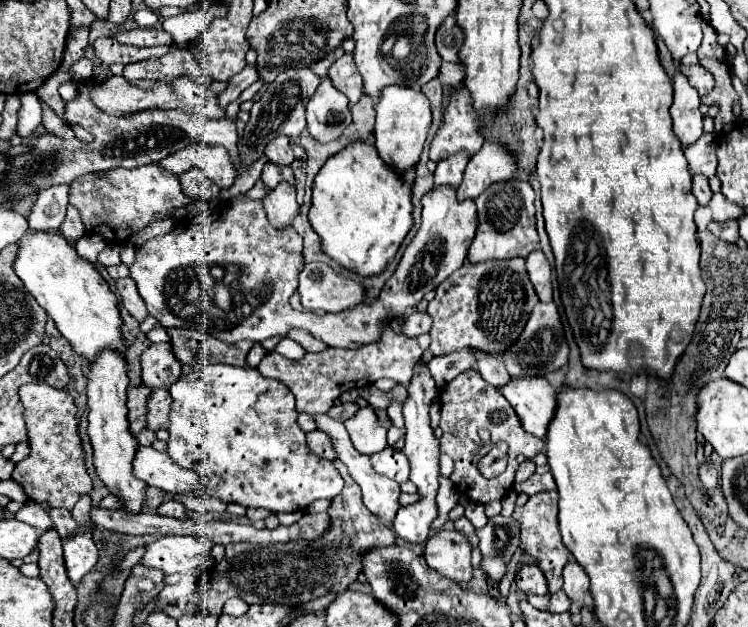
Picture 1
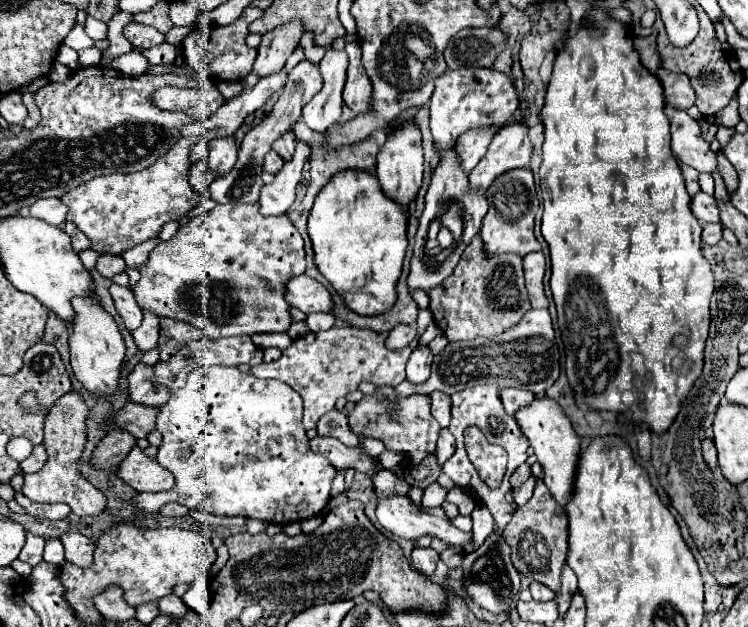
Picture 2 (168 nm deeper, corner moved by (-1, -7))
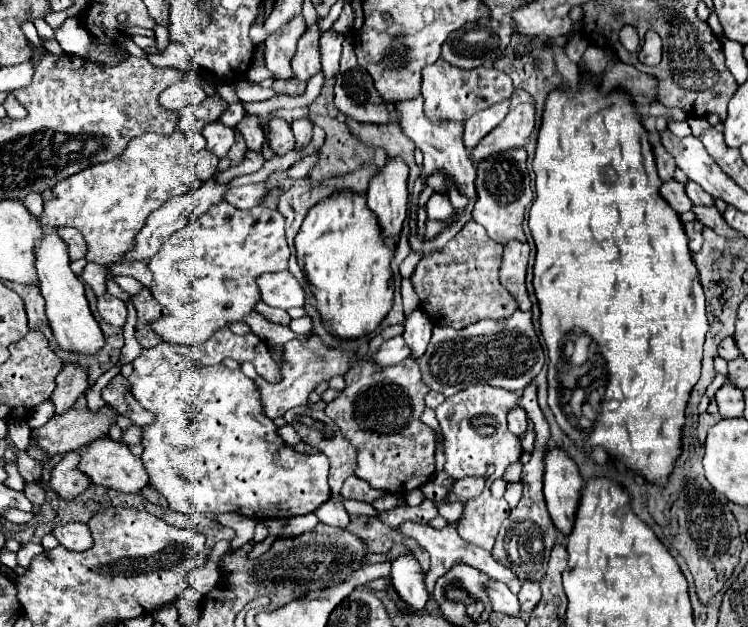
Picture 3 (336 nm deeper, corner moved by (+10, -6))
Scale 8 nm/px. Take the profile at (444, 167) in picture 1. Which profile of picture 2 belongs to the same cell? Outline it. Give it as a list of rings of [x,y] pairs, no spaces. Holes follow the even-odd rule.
[[[488,128],[484,132],[466,132],[464,136],[460,136],[460,140],[456,142],[454,150],[456,150],[456,156],[460,160],[460,166],[462,166],[462,170],[466,174],[472,172],[472,168],[486,154],[486,148],[488,148],[492,136],[496,134],[496,130],[498,128]]]

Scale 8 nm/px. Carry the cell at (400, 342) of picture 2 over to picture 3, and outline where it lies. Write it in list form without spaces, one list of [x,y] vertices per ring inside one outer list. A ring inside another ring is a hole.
[[[391,325],[383,333],[373,337],[369,341],[369,353],[363,359],[357,359],[349,371],[345,373],[345,389],[333,399],[327,407],[325,413],[341,427],[343,435],[359,447],[359,465],[355,469],[355,475],[363,481],[367,481],[373,489],[385,491],[385,493],[409,493],[413,489],[423,487],[435,473],[435,431],[419,421],[423,409],[425,409],[425,395],[431,391],[423,379],[419,364],[411,357],[403,360],[394,367],[381,369],[379,365],[373,363],[371,355],[375,353],[383,342],[399,335],[403,331],[403,325]],[[379,371],[383,371],[385,377],[379,377]],[[385,383],[385,385],[377,385]]]

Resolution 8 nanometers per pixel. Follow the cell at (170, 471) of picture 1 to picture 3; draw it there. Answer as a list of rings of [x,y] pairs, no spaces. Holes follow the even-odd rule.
[[[109,435],[87,443],[77,453],[79,453],[79,465],[77,465],[79,471],[85,473],[91,479],[91,483],[95,483],[95,485],[101,485],[107,489],[117,489],[121,493],[139,493],[149,481],[149,475],[141,463],[141,459],[135,457],[125,443],[113,441]]]

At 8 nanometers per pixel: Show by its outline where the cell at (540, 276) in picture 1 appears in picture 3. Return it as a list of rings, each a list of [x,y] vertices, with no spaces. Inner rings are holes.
[[[511,239],[503,245],[503,261],[499,269],[499,283],[515,297],[521,311],[531,309],[531,301],[525,289],[525,271],[529,259],[529,245],[517,239]]]

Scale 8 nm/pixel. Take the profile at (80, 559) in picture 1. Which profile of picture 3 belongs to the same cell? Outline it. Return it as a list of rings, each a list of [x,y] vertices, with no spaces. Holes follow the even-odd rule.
[[[67,523],[61,527],[55,527],[53,535],[59,539],[59,543],[69,551],[85,551],[93,545],[91,531],[85,523]]]

